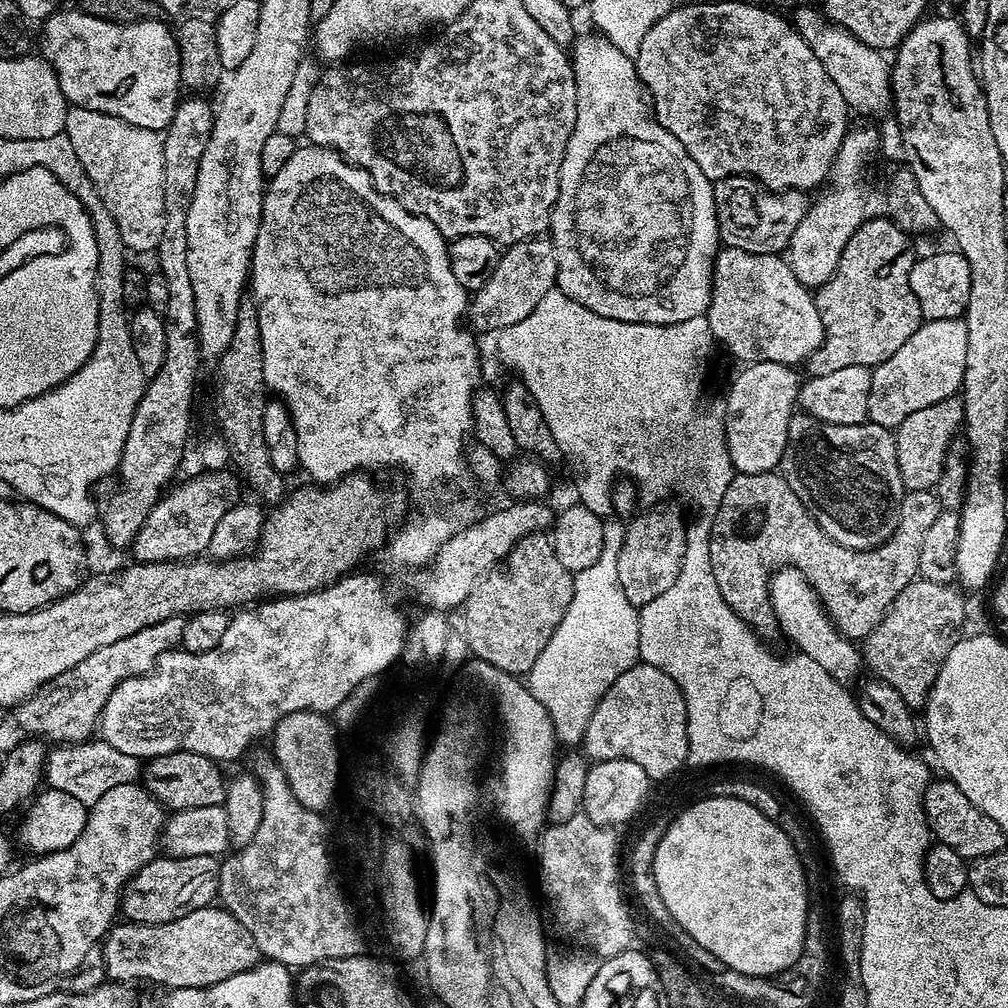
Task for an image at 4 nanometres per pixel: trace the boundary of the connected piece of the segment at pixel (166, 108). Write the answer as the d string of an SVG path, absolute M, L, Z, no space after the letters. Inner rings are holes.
M56 10L43 21L44 29L40 32L40 48L48 65L54 70L54 74L58 78L58 82L62 86L62 94L69 105L85 108L86 110L98 110L102 114L110 114L114 118L122 118L122 122L130 122L134 126L142 126L146 130L154 130L163 133L170 121L174 118L174 110L182 96L182 85L179 76L179 46L176 44L176 37L173 29L168 29L163 24L164 20L157 19L139 19L128 23L120 23L116 20L106 20L102 17L94 17L88 12L81 10L73 10L74 12L62 12Z

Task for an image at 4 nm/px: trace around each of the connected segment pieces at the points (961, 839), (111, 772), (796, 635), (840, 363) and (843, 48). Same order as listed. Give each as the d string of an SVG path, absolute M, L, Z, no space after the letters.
M947 778L933 779L924 791L924 813L928 819L931 835L939 843L950 846L966 862L982 858L984 855L1005 851L1006 834L990 814L982 814L958 786Z
M99 738L89 739L82 744L56 746L50 752L51 787L62 790L73 798L78 798L86 806L90 806L95 800L102 798L102 794L106 794L106 790L114 790L114 786L133 783L141 772L142 764L137 757L122 754L118 750L114 750L114 746L105 744Z
M781 568L772 577L770 595L779 631L784 631L796 643L795 651L801 656L814 658L814 662L818 662L818 666L822 666L822 670L826 670L826 674L830 674L839 684L851 685L851 680L862 669L861 649L836 628L807 578L796 568Z
M865 219L858 230L846 242L846 250L842 250L842 258L836 267L836 273L815 289L818 314L824 327L824 341L820 348L814 350L806 361L808 376L834 374L834 370L842 370L845 366L862 366L873 369L877 364L886 362L894 350L899 350L902 342L914 334L922 323L918 298L914 298L914 290L910 290L910 270L914 263L914 240L909 233L901 229L892 219Z
M819 7L800 8L790 16L790 20L797 34L807 42L810 50L814 50L818 62L822 62L826 74L834 78L834 86L842 90L842 98L853 113L865 112L868 116L876 116L893 107L890 60L884 57L887 55L881 49L866 46L866 42L854 38L854 34L832 23Z

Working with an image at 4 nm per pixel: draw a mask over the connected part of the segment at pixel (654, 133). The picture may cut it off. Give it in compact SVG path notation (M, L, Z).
M577 35L570 48L578 94L576 122L562 160L560 193L550 225L550 239L558 258L556 282L559 291L594 310L594 314L644 324L644 230L656 230L656 214L666 214L666 208L694 208L692 244L696 246L692 248L706 252L706 256L694 256L696 276L688 276L688 300L684 304L688 304L688 312L692 310L692 304L702 304L698 316L703 316L712 297L714 257L721 247L716 203L712 197L713 181L702 174L686 146L682 146L682 142L656 120L636 73L635 59L618 50L604 35L593 35Z

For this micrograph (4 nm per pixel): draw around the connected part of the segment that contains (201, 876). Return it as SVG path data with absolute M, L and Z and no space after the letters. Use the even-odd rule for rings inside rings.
M161 855L128 879L120 893L119 911L125 921L133 924L161 924L182 918L199 908L207 908L220 891L221 867L221 861L215 856Z

